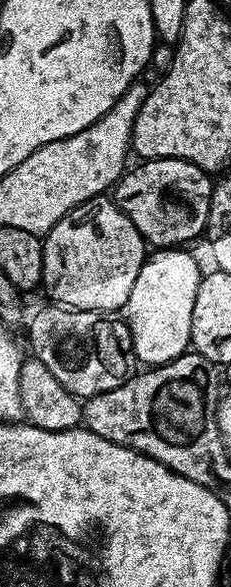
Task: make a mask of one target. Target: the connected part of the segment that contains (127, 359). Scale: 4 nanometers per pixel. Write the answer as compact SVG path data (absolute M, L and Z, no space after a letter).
M57 303L47 304L47 309L42 309L30 321L30 345L33 356L38 357L45 367L79 399L95 397L104 391L112 391L120 387L129 377L136 372L136 358L134 344L130 338L130 327L125 320L113 321L113 316L103 315L98 311L88 309L71 309Z

